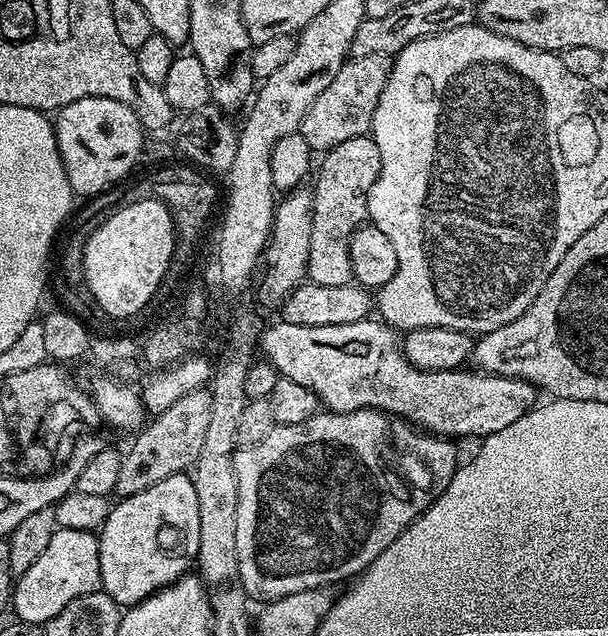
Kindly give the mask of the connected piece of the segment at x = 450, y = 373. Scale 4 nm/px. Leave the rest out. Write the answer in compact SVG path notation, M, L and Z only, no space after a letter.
M279 320L276 321L276 326L271 326L268 330L266 327L262 331L258 349L262 357L270 362L282 377L297 384L305 384L305 388L317 395L320 403L330 413L381 410L384 414L394 414L396 418L403 418L412 426L440 438L485 439L493 432L501 432L501 428L509 428L513 420L521 420L521 416L525 416L536 405L536 387L520 378L484 374L474 368L422 370L409 364L409 360L403 355L396 331L382 320L371 321L313 328Z

